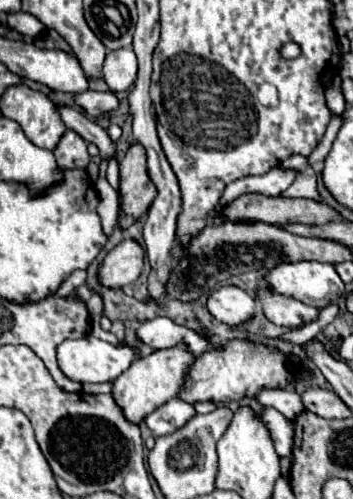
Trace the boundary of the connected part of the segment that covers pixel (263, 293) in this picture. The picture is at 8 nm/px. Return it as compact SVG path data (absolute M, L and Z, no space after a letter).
M257 288L255 300L261 304L265 316L277 326L301 326L319 316L319 310L313 306L301 304L291 296L277 294L271 288Z

